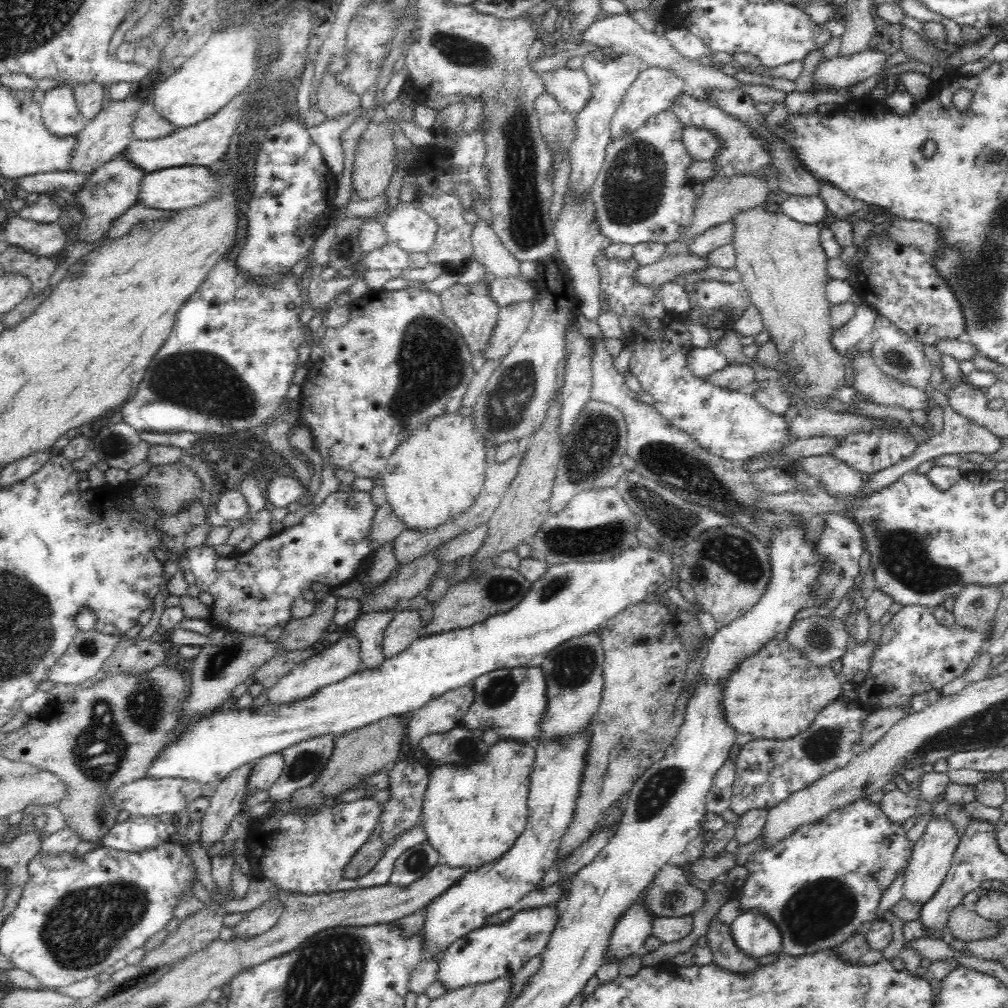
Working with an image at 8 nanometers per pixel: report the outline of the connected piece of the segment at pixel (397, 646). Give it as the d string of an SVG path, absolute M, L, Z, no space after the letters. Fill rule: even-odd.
M401 608L397 610L383 638L384 658L392 658L406 650L420 636L421 628L422 619L418 612Z

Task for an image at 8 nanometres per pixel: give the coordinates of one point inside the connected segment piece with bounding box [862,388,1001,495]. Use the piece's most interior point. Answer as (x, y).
(959, 435)

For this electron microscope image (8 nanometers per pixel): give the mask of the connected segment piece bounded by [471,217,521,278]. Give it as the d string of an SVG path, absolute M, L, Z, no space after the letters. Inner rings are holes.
M481 217L472 227L472 257L482 263L493 278L520 276L520 264L502 245L492 226Z

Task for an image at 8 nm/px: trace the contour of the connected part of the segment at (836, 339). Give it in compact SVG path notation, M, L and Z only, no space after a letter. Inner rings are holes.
M862 302L856 307L854 316L842 326L842 329L836 330L832 334L832 346L842 355L848 350L856 348L856 344L871 333L877 317L878 314L874 307Z

